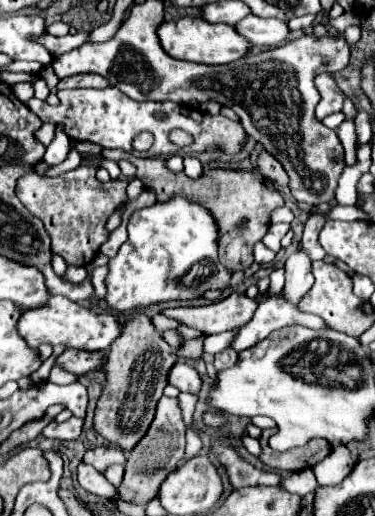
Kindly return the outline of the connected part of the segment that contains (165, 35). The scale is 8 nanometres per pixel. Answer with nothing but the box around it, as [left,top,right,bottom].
[157,17,249,65]

